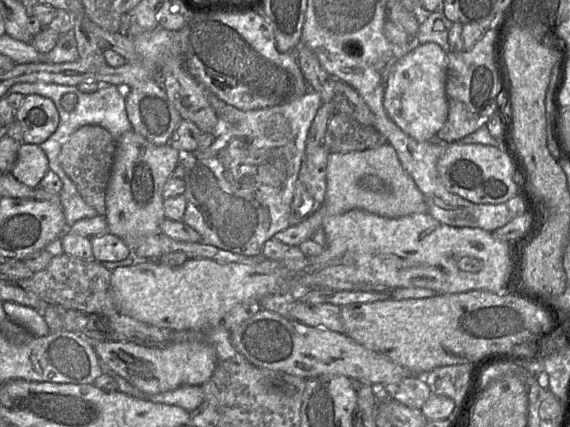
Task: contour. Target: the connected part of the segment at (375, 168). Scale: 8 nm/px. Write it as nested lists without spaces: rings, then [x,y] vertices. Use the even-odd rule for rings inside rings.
[[[386,143],[379,147],[362,151],[329,154],[326,174],[326,195],[322,205],[303,222],[298,225],[289,226],[276,233],[273,238],[287,245],[299,246],[304,241],[313,239],[313,236],[320,232],[325,218],[340,215],[354,209],[364,210],[387,218],[398,218],[411,214],[428,213],[428,206],[424,195],[418,189],[411,176],[403,169],[395,149],[390,144]],[[365,175],[377,176],[384,185],[384,191],[371,191],[361,187],[359,185],[359,180]]]

